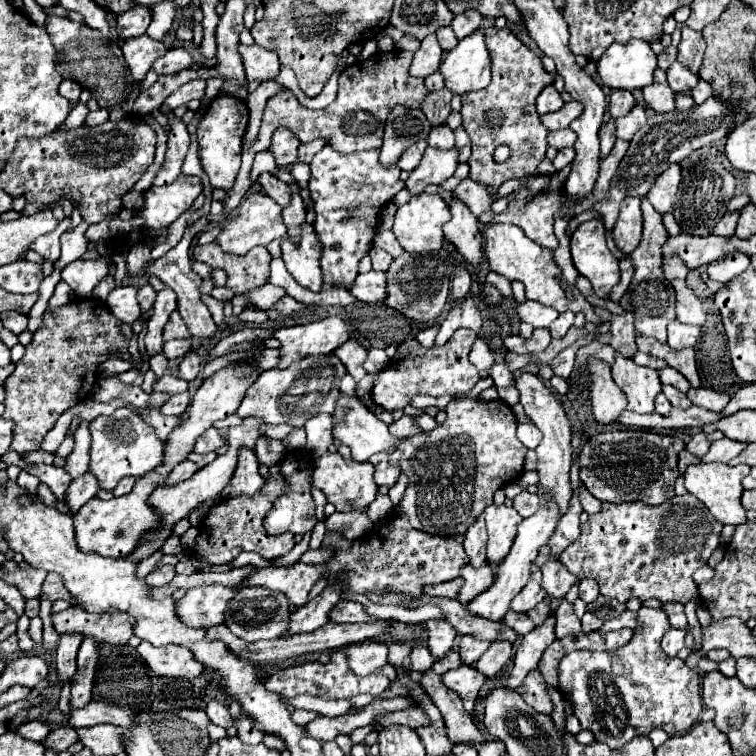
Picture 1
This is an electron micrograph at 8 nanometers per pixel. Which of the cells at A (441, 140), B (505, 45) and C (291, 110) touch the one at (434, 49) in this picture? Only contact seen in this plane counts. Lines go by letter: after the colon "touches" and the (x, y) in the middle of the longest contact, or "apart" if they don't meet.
A: apart
B: apart
C: touches (409, 68)

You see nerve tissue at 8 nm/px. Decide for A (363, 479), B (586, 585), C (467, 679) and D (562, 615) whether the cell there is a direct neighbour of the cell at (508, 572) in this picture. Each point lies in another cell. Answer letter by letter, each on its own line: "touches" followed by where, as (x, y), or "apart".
A: apart
B: apart
C: apart
D: apart

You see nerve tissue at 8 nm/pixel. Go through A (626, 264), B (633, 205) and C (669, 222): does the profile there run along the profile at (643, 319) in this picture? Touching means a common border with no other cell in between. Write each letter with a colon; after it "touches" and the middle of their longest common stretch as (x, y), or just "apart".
A: touches (631, 278)
B: touches (642, 227)
C: touches (664, 225)

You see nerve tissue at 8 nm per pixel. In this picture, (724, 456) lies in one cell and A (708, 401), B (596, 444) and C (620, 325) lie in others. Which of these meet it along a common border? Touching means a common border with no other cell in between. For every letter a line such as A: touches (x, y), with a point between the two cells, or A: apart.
A: apart
B: apart
C: apart

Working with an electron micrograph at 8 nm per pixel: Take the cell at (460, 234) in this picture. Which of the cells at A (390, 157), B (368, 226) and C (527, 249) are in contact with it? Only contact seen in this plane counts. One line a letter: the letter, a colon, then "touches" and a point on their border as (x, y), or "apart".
A: apart
B: apart
C: touches (482, 240)

